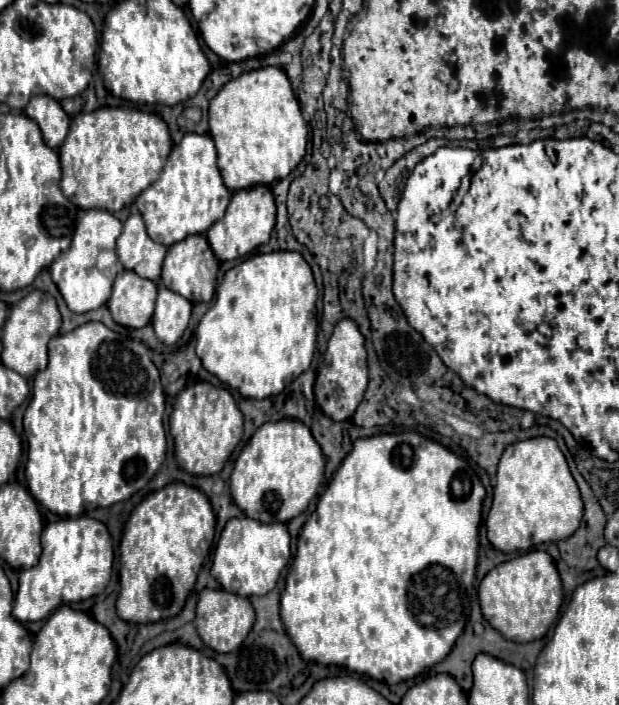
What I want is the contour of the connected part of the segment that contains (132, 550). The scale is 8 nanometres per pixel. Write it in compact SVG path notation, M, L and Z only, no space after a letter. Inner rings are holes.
M183 482L151 492L129 516L121 540L121 592L117 614L127 622L159 622L175 616L207 558L215 538L215 512L209 498Z

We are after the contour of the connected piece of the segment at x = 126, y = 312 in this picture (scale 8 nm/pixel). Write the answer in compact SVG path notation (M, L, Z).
M123 270L113 282L113 294L107 302L111 316L125 328L143 328L151 322L157 298L157 282L141 278L133 270Z

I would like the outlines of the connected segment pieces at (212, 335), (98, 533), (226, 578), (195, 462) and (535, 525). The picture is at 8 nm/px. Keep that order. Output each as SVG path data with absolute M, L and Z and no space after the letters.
M299 252L253 254L231 268L217 286L215 304L195 332L197 356L211 374L247 398L279 394L313 360L317 296L313 272Z
M91 516L61 518L45 526L41 534L43 554L39 564L19 573L13 616L19 622L35 622L49 616L57 606L97 596L105 590L113 570L113 542L107 526Z
M249 516L231 518L219 536L211 564L211 576L233 594L263 596L275 588L281 570L287 566L291 556L289 546L291 536L287 524L283 522L263 524Z
M195 382L191 386L187 386L175 402L175 408L169 416L169 430L171 436L175 438L175 460L177 464L189 472L189 474L217 474L223 464L227 462L227 458L231 456L231 452L235 450L235 446L239 444L241 436L243 436L243 414L237 408L231 392L227 388L217 388L209 382Z
M527 438L505 448L487 516L487 538L495 548L509 554L513 550L529 550L541 542L563 540L577 530L581 516L583 502L579 488L553 438Z

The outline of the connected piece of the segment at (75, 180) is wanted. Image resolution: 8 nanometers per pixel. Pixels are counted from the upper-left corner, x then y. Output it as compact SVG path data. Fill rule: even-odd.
M107 106L93 112L81 112L71 118L71 130L65 138L65 142L59 148L61 158L61 190L63 194L79 208L101 208L109 212L117 212L123 206L133 204L133 200L149 186L153 184L171 152L171 136L165 120L153 112L143 112L135 108L123 108L123 106Z

